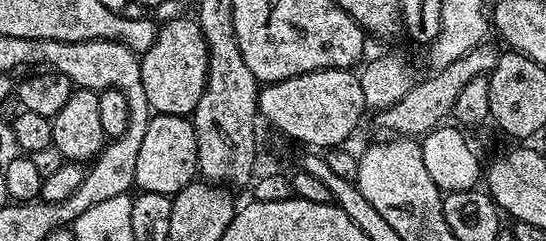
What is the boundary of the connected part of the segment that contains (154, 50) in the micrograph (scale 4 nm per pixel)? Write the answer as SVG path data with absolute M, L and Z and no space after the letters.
M182 16L164 21L153 46L140 57L139 63L141 82L152 111L174 116L192 115L205 90L208 62L208 46L196 19Z

